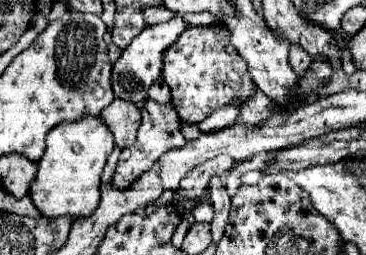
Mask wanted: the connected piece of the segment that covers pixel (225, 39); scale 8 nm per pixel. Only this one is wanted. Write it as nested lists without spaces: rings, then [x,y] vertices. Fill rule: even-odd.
[[[224,23],[200,25],[184,31],[164,53],[162,75],[172,89],[172,107],[178,111],[184,125],[198,125],[212,111],[232,105],[234,101],[244,103],[256,93],[248,67],[236,47],[232,47],[228,27],[224,27]]]

